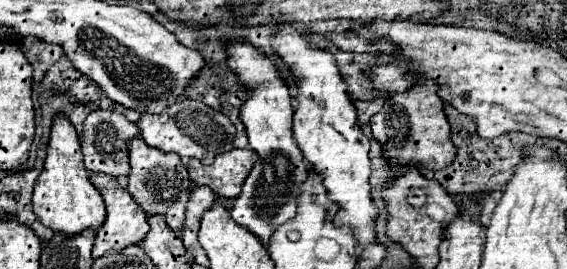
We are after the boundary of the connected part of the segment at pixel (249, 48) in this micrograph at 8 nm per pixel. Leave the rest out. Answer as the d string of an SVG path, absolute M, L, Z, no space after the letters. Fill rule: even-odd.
M224 35L222 41L226 41L228 67L236 73L238 83L250 91L250 97L240 107L240 121L246 127L250 149L260 155L258 163L246 177L240 197L234 201L232 219L256 233L256 237L266 245L276 227L296 215L296 199L300 191L298 185L306 179L308 169L302 161L304 157L296 145L296 139L292 137L292 99L274 63L264 51L250 43L234 41L232 35Z

